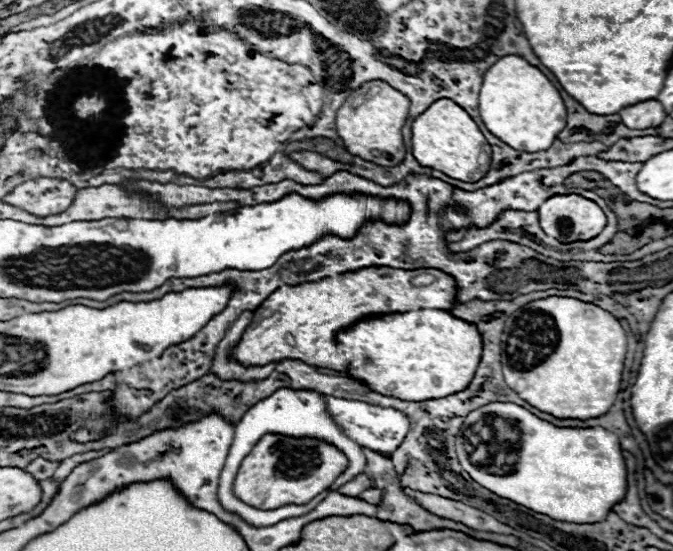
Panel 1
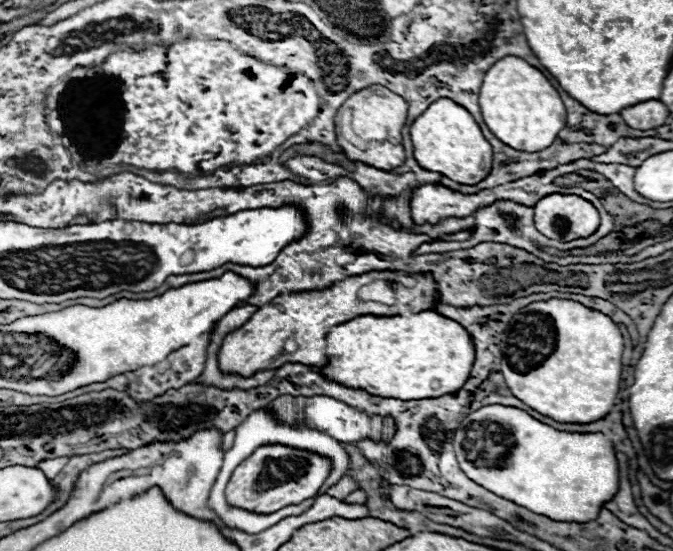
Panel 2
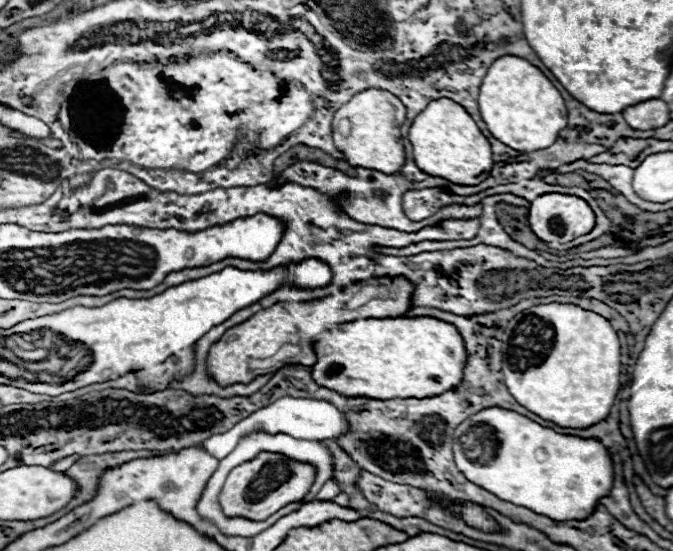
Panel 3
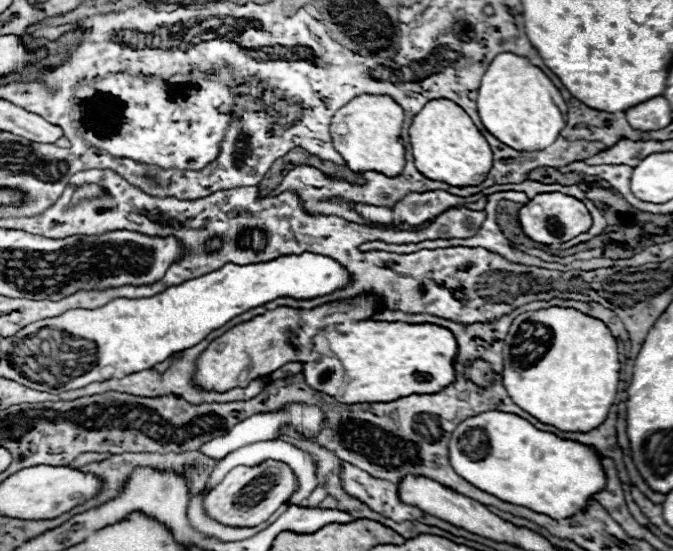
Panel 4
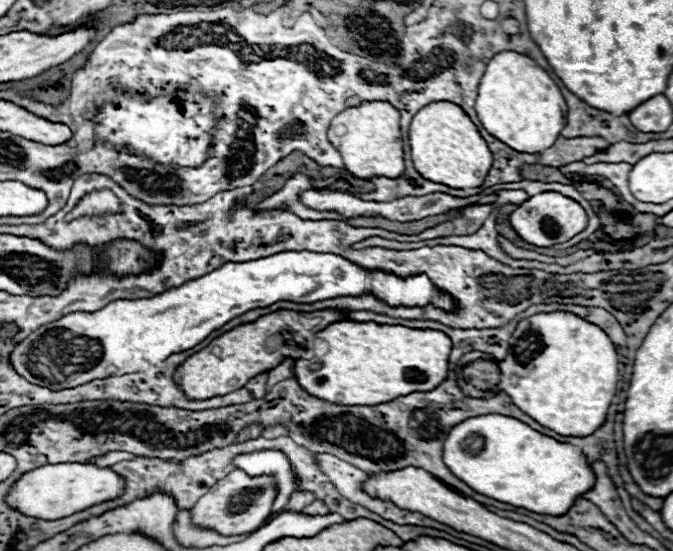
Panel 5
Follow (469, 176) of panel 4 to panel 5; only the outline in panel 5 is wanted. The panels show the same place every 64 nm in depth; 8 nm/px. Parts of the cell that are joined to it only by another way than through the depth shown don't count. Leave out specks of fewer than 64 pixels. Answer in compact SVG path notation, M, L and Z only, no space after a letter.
M432 102L412 118L410 148L416 170L430 182L440 182L450 188L482 186L492 166L492 152L486 140L480 136L466 112L452 102Z

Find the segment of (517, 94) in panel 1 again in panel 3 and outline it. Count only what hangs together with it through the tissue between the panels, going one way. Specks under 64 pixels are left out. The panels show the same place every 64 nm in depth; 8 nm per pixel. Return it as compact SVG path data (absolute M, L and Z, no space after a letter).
M502 56L488 68L482 80L482 86L480 86L478 108L492 136L496 136L506 146L514 150L522 150L522 152L534 152L534 150L544 150L552 146L558 138L558 132L566 126L566 106L564 106L560 92L552 86L552 82L536 66L532 66L530 62L518 56Z

